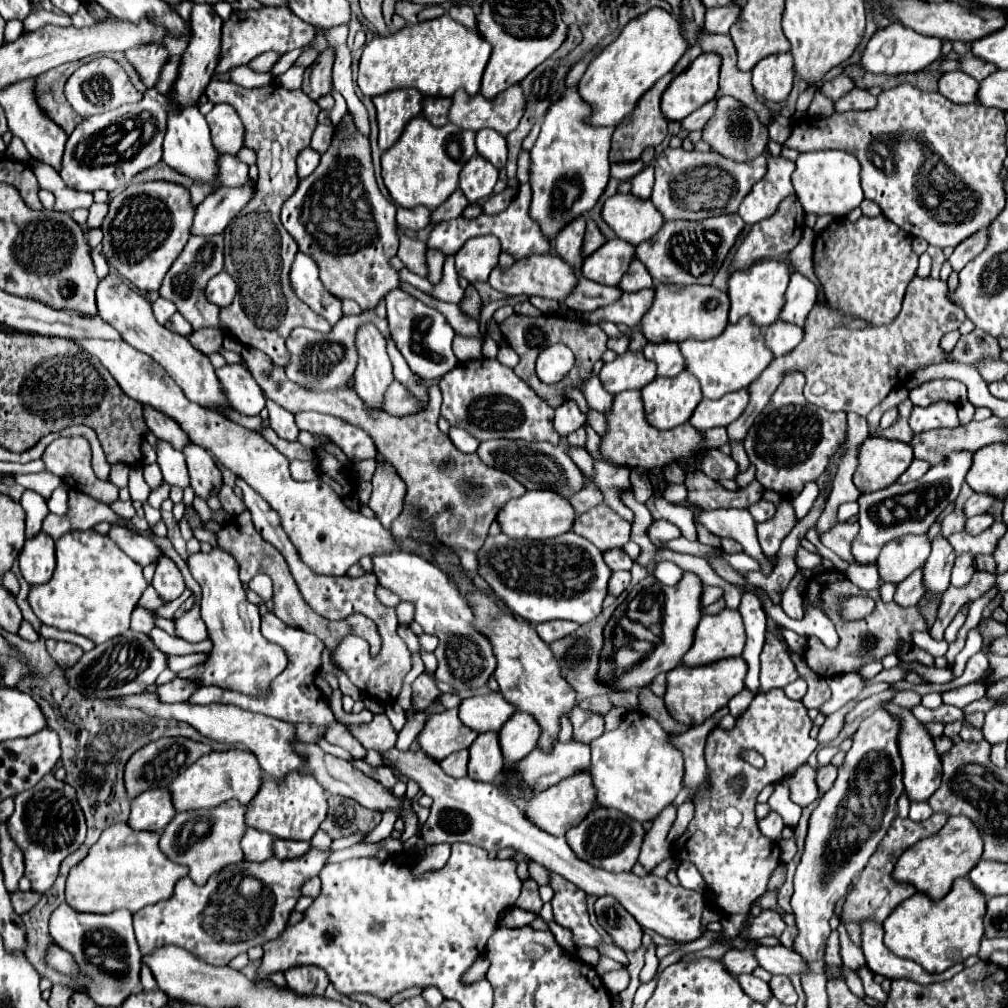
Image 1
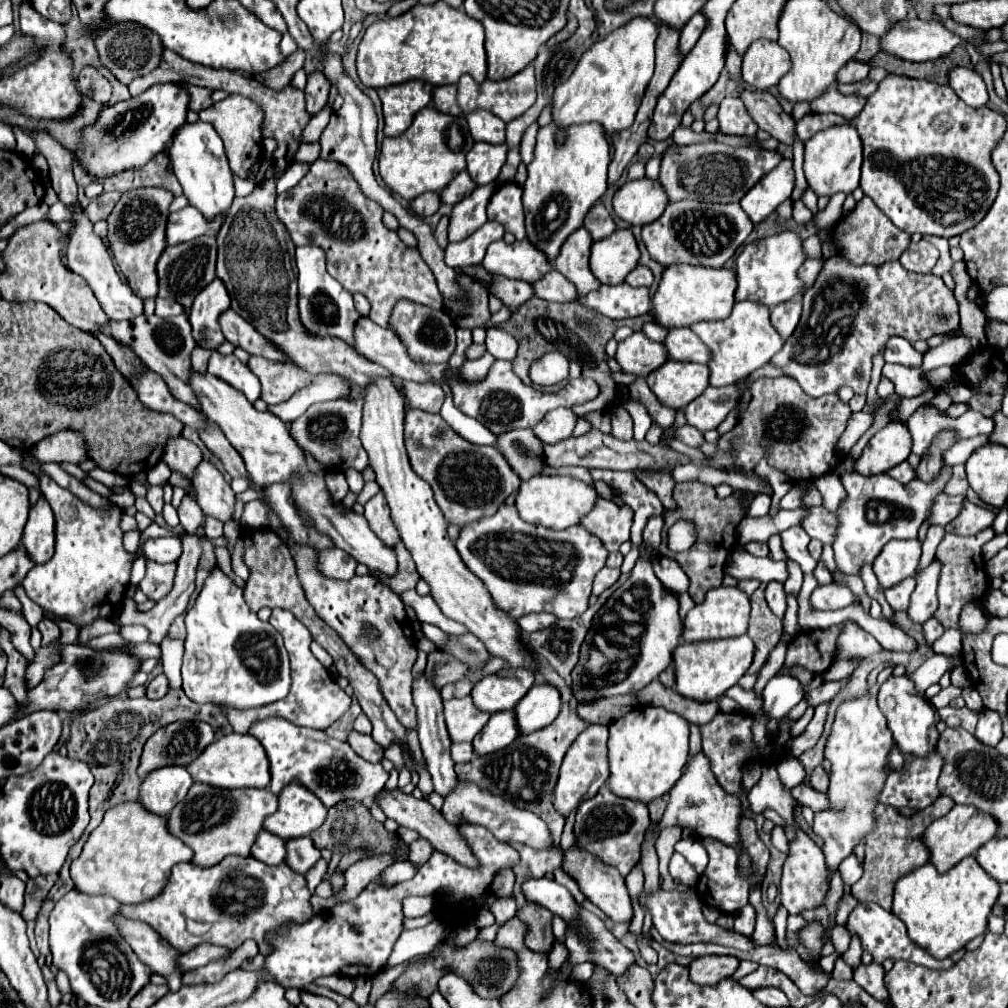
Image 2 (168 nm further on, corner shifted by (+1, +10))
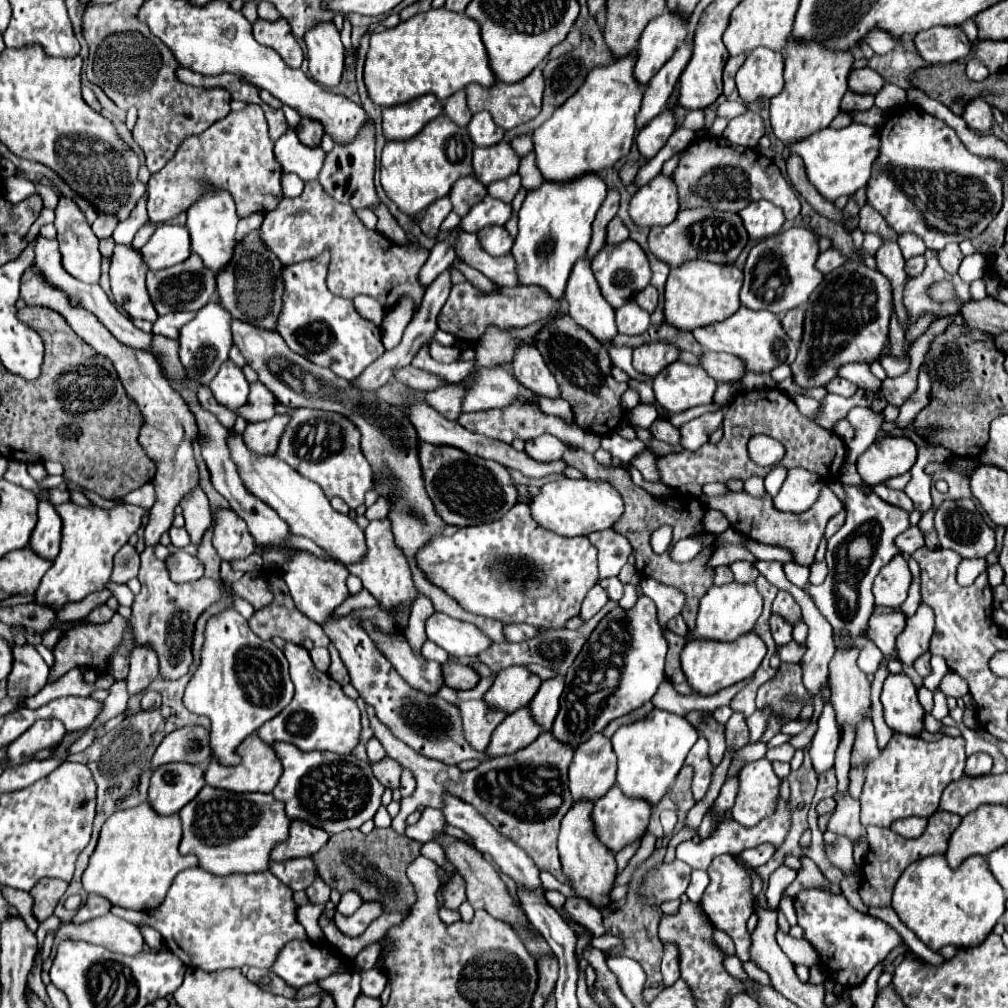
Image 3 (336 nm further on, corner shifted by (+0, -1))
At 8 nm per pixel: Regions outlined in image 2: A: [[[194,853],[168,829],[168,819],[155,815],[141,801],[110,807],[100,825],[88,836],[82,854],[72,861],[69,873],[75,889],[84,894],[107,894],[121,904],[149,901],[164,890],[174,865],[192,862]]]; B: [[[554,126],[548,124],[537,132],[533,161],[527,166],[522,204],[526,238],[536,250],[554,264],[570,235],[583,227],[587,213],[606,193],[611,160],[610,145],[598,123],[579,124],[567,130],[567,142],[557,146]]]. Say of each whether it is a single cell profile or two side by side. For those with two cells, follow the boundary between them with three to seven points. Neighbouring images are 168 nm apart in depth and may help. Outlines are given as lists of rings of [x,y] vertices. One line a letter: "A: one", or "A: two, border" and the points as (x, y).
A: one
B: one

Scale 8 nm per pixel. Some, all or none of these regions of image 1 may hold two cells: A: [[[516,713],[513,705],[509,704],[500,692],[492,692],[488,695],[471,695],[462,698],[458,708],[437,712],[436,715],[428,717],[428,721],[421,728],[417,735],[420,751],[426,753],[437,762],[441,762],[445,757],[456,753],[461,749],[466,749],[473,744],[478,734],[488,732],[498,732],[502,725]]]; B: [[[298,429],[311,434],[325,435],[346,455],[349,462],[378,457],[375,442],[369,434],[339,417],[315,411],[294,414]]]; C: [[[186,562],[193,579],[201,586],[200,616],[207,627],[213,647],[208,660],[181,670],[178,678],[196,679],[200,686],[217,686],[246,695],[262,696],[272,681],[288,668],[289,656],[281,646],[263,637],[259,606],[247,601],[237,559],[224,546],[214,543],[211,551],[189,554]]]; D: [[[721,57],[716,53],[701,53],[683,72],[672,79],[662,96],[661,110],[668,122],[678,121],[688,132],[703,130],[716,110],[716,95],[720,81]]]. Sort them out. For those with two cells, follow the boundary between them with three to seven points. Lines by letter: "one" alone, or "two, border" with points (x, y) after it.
A: two, border (458, 708), (458, 719), (466, 727), (478, 733)
B: one
C: one
D: two, border (715, 100), (712, 99), (705, 102), (699, 108), (690, 112), (680, 122)

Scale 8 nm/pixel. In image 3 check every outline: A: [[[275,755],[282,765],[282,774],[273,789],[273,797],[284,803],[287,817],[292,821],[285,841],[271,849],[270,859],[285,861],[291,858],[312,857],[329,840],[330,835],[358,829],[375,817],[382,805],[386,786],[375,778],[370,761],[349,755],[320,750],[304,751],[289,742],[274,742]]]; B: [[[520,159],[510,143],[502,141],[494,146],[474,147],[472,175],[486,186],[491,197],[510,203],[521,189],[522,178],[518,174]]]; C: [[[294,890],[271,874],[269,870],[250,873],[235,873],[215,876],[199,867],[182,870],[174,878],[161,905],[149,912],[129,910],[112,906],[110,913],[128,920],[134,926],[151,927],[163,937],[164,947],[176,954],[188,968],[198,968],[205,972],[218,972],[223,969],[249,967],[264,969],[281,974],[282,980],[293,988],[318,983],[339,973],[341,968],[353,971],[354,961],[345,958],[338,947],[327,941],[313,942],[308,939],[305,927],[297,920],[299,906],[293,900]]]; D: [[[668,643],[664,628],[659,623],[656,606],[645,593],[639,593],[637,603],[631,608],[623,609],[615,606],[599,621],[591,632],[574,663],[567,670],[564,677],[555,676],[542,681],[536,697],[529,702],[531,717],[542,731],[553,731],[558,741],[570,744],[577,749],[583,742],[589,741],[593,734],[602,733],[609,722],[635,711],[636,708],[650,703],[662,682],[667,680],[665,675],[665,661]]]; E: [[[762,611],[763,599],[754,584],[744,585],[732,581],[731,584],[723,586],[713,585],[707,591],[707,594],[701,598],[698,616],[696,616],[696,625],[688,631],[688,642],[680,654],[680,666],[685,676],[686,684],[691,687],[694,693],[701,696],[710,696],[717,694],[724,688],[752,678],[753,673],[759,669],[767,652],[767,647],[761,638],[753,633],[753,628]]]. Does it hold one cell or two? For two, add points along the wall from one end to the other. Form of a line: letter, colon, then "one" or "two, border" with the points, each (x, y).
A: two, border (292, 821), (307, 821), (312, 825), (322, 828), (329, 835)
B: two, border (517, 173), (490, 183), (486, 187)
C: two, border (307, 939), (289, 941), (278, 954), (272, 970)
D: two, border (564, 677), (564, 685), (559, 698), (559, 708), (553, 718), (550, 730)
E: two, border (752, 631), (748, 631), (731, 641), (699, 638), (688, 640)

